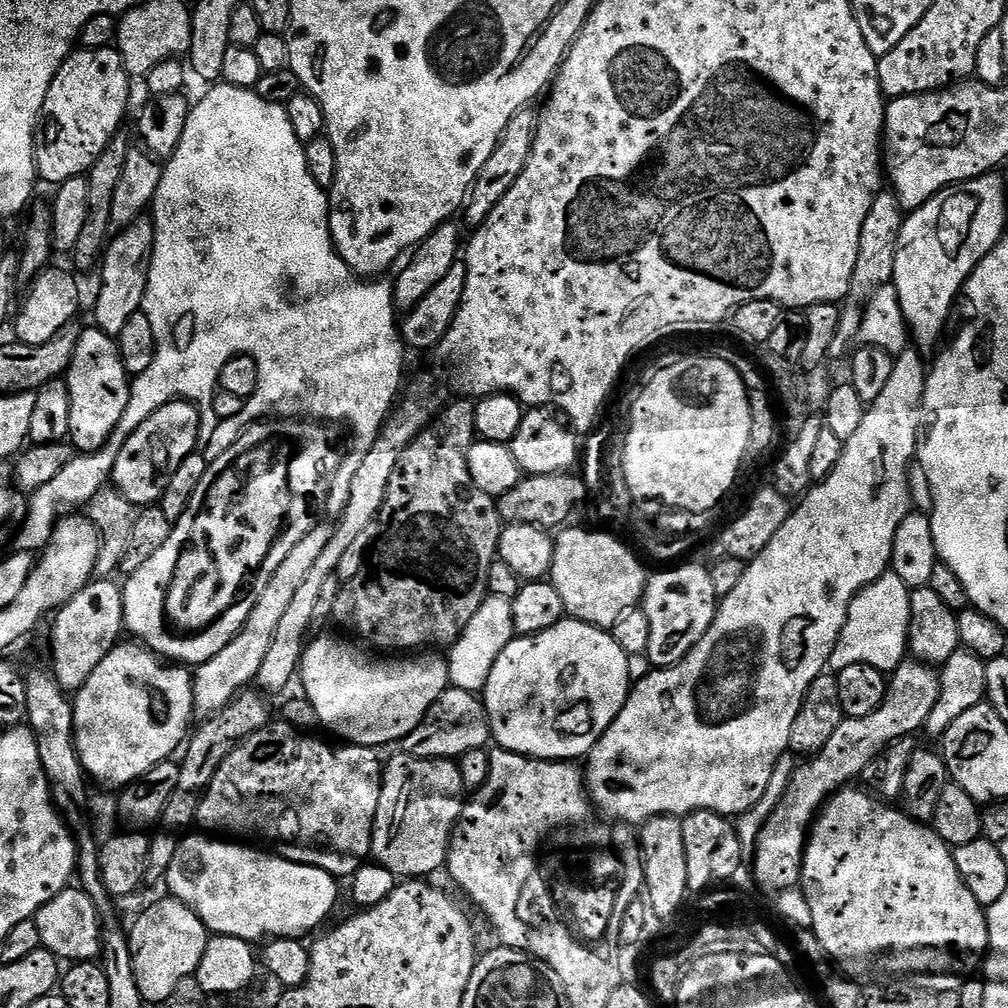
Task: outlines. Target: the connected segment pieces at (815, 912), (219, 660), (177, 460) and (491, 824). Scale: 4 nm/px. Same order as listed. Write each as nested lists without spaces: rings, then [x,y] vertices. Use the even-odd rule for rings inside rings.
[[[845,786],[828,799],[827,804],[820,809],[820,814],[816,817],[808,843],[804,845],[804,865],[800,871],[799,887],[810,904],[813,918],[811,929],[818,942],[822,942],[829,957],[853,978],[861,978],[860,976],[866,975],[867,972],[880,972],[883,968],[889,968],[892,972],[960,972],[963,968],[979,969],[989,951],[988,918],[985,909],[974,898],[974,894],[970,894],[966,882],[962,882],[958,874],[958,866],[952,857],[953,849],[931,827],[912,819],[899,807],[877,798],[871,791],[863,792],[856,787]]]
[[[327,523],[317,524],[290,554],[286,554],[286,559],[282,561],[282,566],[274,570],[274,578],[266,582],[266,590],[256,596],[254,610],[246,618],[246,622],[238,630],[238,634],[214,658],[206,662],[195,665],[192,672],[192,685],[194,686],[194,706],[193,713],[197,717],[207,718],[213,716],[218,710],[222,710],[229,702],[245,691],[255,681],[258,669],[262,666],[262,661],[266,659],[266,653],[270,650],[270,642],[274,642],[274,633],[278,627],[284,611],[290,607],[296,591],[306,582],[306,573],[314,567],[314,562],[326,550],[326,542],[330,542],[332,528]]]
[[[172,400],[154,410],[154,414],[150,414],[134,434],[130,434],[126,446],[122,446],[118,454],[118,462],[114,462],[111,483],[131,504],[152,506],[164,497],[170,478],[174,478],[174,470],[178,470],[184,459],[197,451],[200,412],[201,409],[191,400]]]
[[[499,746],[490,752],[490,774],[486,774],[486,782],[475,789],[467,797],[460,821],[452,832],[452,840],[448,843],[446,872],[451,877],[460,868],[484,868],[484,872],[496,872],[502,890],[508,896],[512,917],[518,918],[516,907],[518,902],[528,900],[528,896],[536,896],[535,884],[540,884],[540,852],[544,852],[544,840],[536,840],[536,836],[544,836],[548,832],[548,820],[556,824],[556,820],[568,820],[568,824],[584,824],[588,820],[588,811],[594,807],[586,787],[586,776],[576,769],[577,765],[562,760],[536,760],[533,756],[514,754]]]

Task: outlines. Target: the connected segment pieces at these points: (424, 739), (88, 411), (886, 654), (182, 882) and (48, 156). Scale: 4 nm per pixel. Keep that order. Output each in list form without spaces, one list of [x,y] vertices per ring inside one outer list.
[[[449,686],[438,702],[430,706],[426,718],[422,718],[422,722],[418,722],[418,726],[404,737],[402,747],[407,755],[414,758],[456,760],[470,750],[487,749],[491,740],[492,731],[483,699],[477,693]]]
[[[95,326],[85,327],[78,338],[78,346],[74,346],[74,358],[69,366],[66,379],[70,390],[70,430],[68,440],[77,453],[96,452],[114,434],[118,422],[122,422],[122,414],[126,414],[128,400],[132,396],[130,377],[122,366],[120,351],[115,339]]]
[[[885,574],[870,586],[856,593],[848,607],[846,626],[828,659],[828,668],[833,673],[846,670],[846,666],[865,664],[874,666],[879,672],[891,674],[909,655],[908,627],[910,626],[910,602],[912,594],[894,574]]]
[[[208,834],[200,835],[204,836],[185,835],[181,839],[174,854],[174,862],[170,862],[166,885],[168,884],[169,890],[172,891],[169,892],[171,899],[180,900],[190,906],[190,910],[194,910],[198,918],[202,918],[209,933],[242,938],[249,942],[267,942],[271,939],[300,940],[307,932],[314,931],[335,910],[336,899],[340,896],[340,888],[336,885],[339,883],[337,877],[326,870],[286,860],[282,856],[269,854],[244,842],[229,842],[227,839],[213,838]]]
[[[109,46],[98,49],[81,47],[69,52],[62,62],[58,74],[54,74],[54,82],[50,82],[50,90],[46,94],[46,102],[40,111],[36,129],[36,174],[41,181],[51,186],[59,186],[75,176],[83,176],[98,162],[102,150],[121,131],[124,115],[128,112],[128,83],[130,77],[122,62],[119,51]]]

